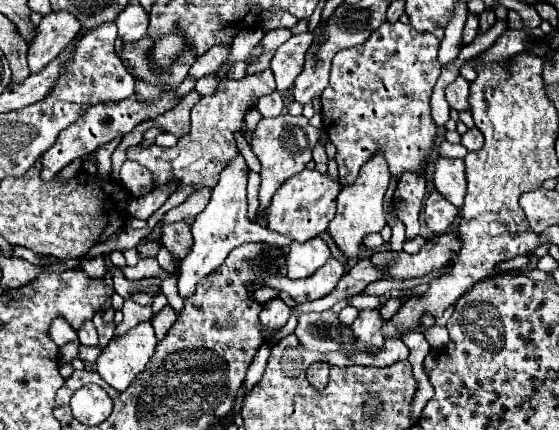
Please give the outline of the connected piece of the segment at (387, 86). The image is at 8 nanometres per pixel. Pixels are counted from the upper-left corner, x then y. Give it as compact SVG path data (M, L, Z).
M385 21L363 45L333 57L329 85L321 95L321 117L329 141L337 147L335 161L343 187L353 185L359 169L377 153L385 157L397 183L405 171L423 175L437 133L429 107L431 91L441 75L437 49L435 35L415 31L409 23Z

